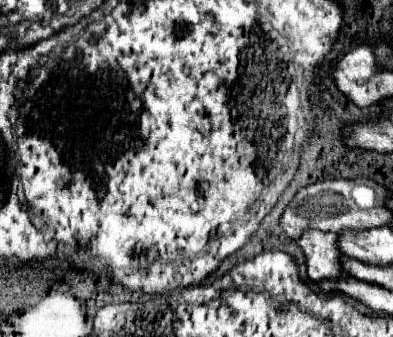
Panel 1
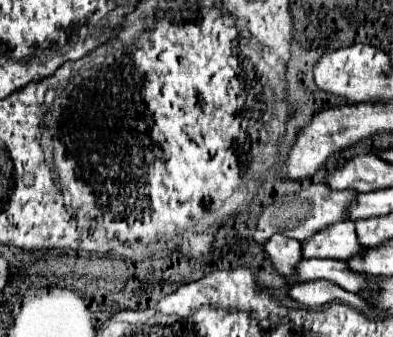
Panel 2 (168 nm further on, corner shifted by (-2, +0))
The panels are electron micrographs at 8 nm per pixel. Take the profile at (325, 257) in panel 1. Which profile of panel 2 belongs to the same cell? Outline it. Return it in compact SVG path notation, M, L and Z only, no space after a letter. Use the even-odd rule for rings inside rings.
M274 235L264 243L264 253L284 277L294 277L302 259L302 243L286 235Z

